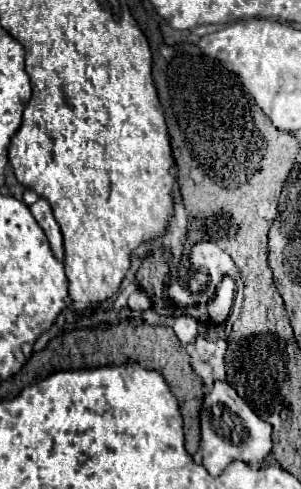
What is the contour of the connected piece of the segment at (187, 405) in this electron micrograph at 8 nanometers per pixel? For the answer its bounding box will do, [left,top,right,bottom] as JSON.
[21,320,203,455]

